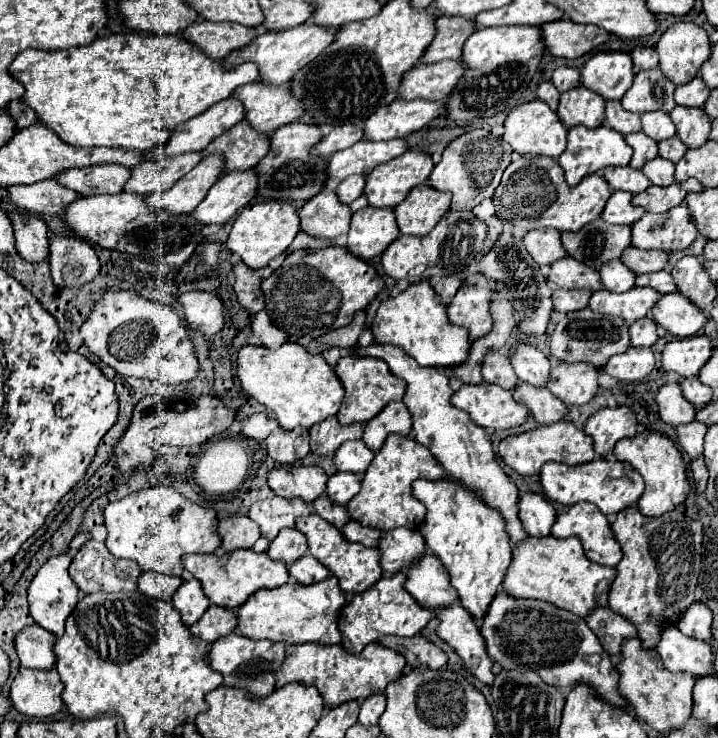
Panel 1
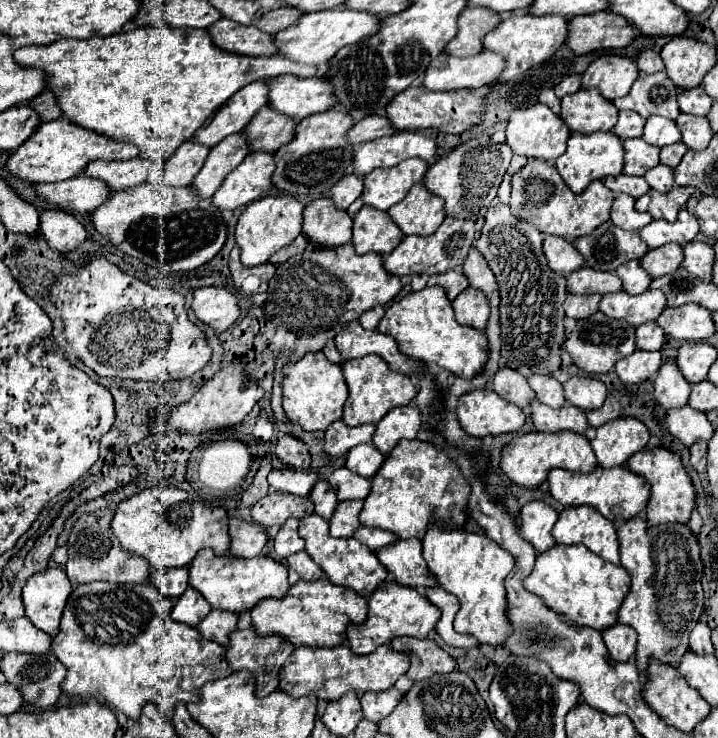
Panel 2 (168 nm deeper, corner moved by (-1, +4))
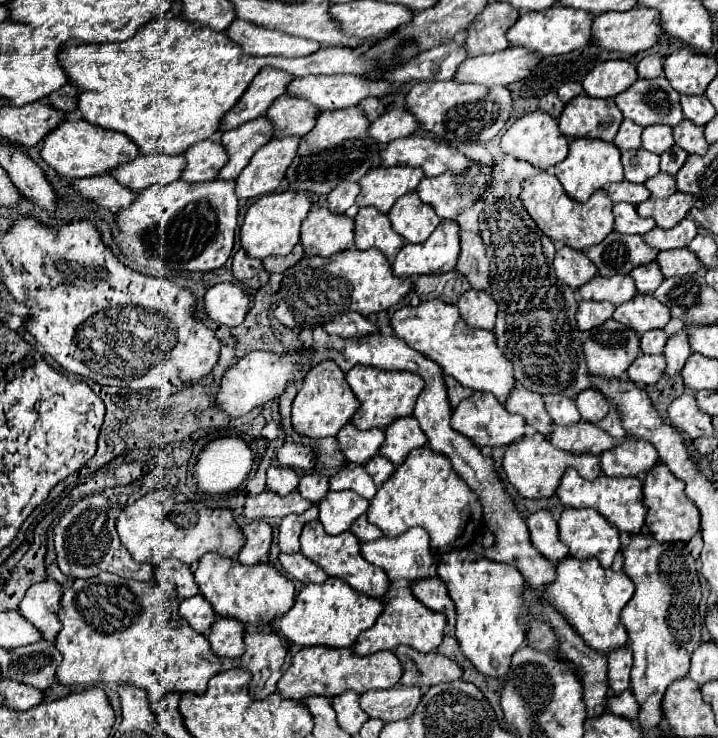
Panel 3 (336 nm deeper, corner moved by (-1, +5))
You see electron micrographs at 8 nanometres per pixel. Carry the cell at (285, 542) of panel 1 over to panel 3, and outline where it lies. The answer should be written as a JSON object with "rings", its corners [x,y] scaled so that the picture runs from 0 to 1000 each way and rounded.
{"rings":[[[425,692],[422,698],[400,698],[389,714],[389,744],[394,749],[416,749],[416,725],[428,706],[442,703],[439,692]]]}

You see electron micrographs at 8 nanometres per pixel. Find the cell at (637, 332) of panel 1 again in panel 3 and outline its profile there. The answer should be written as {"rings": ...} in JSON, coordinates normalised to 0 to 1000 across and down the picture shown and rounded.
{"rings":[[[909,446],[893,454],[893,476],[907,481],[921,481],[923,470],[929,465],[929,454],[923,446]]]}

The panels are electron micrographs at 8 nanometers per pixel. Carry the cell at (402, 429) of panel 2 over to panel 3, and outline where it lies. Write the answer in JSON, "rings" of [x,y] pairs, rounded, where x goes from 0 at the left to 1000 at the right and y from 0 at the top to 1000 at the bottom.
{"rings":[[[567,562],[567,565],[556,565],[556,570],[547,570],[536,581],[536,598],[528,614],[539,619],[547,630],[556,630],[572,608],[589,606],[592,600],[595,592],[584,581],[584,570],[578,570],[575,562]]]}

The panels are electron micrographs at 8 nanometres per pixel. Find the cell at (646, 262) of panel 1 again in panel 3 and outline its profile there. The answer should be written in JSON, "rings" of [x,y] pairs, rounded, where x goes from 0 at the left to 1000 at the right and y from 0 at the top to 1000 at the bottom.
{"rings":[[[929,337],[918,340],[918,348],[912,351],[923,375],[940,375],[940,373],[960,373],[976,364],[974,351],[957,337]]]}

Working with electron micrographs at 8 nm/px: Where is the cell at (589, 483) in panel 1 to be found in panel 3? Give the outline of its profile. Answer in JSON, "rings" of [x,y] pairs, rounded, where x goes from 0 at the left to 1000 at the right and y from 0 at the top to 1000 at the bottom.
{"rings":[[[790,636],[784,641],[784,652],[779,652],[776,673],[787,687],[826,687],[831,690],[848,709],[854,709],[862,720],[890,722],[898,706],[898,682],[896,682],[896,657],[887,646],[845,646],[834,644],[829,652],[818,652],[801,641],[801,636]]]}

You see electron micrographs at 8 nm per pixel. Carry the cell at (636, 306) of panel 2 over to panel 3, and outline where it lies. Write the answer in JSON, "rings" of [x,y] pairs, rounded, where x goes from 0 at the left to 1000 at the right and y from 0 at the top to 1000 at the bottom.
{"rings":[[[887,397],[879,408],[857,416],[854,432],[884,446],[887,451],[898,451],[904,446],[923,446],[935,432],[929,413],[915,408],[909,400]]]}

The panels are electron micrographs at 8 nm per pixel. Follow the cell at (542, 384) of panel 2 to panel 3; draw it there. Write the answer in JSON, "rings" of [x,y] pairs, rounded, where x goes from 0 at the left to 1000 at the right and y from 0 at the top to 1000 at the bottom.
{"rings":[[[762,535],[756,541],[759,541],[759,551],[762,551],[762,560],[767,562],[770,573],[792,576],[792,573],[804,573],[809,568],[798,541],[792,541],[792,538],[773,538],[773,535]]]}

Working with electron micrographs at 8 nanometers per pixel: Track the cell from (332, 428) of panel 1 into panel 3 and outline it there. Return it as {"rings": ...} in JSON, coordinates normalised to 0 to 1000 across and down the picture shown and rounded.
{"rings":[[[483,573],[472,587],[469,587],[469,603],[475,608],[475,614],[481,617],[483,625],[489,627],[508,627],[514,619],[519,619],[531,600],[533,600],[536,589],[531,581],[494,581],[494,576]]]}

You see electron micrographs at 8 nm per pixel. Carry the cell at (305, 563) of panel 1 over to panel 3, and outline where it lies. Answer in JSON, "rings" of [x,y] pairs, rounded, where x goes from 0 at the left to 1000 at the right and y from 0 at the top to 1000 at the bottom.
{"rings":[[[391,749],[389,760],[391,760],[394,771],[419,790],[450,790],[455,785],[455,776],[450,771],[444,771],[444,766],[439,766],[428,755],[422,755],[419,749],[411,749],[411,752]]]}

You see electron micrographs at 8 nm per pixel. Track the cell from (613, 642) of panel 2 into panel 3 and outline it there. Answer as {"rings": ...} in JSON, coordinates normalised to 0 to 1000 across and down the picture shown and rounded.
{"rings":[[[868,874],[862,879],[854,879],[845,888],[845,896],[848,896],[848,909],[845,909],[848,931],[851,931],[854,939],[865,939],[876,928],[882,885],[879,885],[879,879],[873,874]]]}

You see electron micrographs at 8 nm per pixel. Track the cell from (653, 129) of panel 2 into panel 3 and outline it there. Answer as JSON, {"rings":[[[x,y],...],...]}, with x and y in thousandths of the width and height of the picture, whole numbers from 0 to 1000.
{"rings":[[[907,169],[896,175],[896,202],[921,210],[937,196],[937,175],[932,169]]]}

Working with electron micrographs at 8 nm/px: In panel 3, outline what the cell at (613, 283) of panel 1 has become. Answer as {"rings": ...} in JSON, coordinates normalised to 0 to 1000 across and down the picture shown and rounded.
{"rings":[[[912,354],[907,359],[890,359],[890,364],[882,364],[876,373],[882,375],[890,397],[909,397],[921,386],[921,381],[926,378],[918,370],[918,362]]]}

